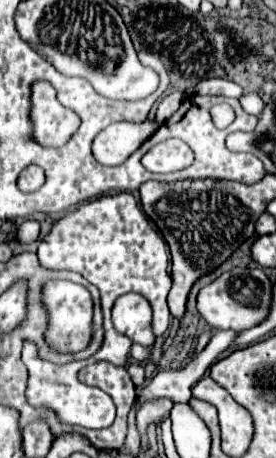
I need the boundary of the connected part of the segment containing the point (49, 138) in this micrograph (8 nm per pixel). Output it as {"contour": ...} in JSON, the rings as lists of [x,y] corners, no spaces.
{"contour":[[[46,81],[30,85],[32,137],[44,147],[62,147],[80,127],[80,117],[56,99],[56,89]]]}

